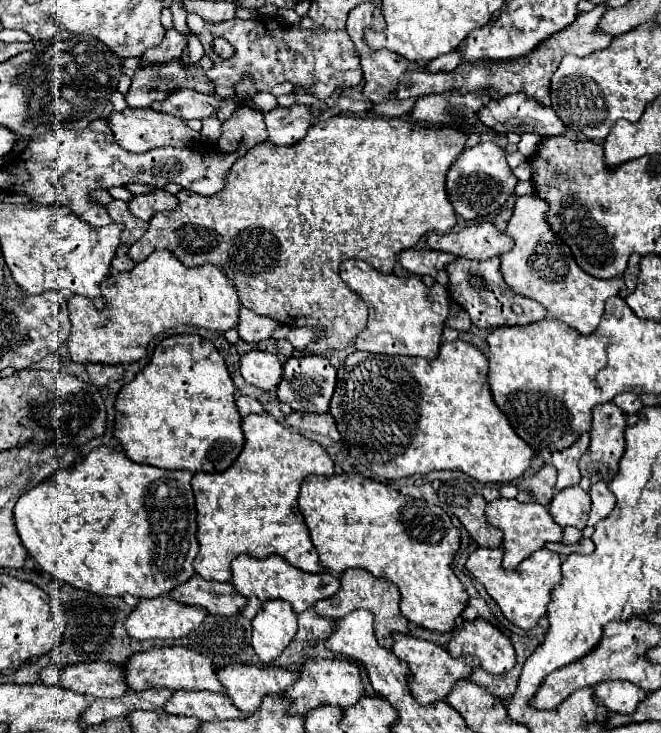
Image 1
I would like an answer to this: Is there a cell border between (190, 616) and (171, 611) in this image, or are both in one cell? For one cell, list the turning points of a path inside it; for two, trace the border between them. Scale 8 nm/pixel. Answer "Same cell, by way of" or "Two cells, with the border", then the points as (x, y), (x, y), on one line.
Same cell, by way of (181, 609)

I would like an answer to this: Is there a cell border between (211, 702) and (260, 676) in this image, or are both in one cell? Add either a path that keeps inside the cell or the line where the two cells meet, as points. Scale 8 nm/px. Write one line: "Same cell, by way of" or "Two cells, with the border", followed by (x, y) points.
Two cells, with the border (225, 693), (226, 697), (229, 697), (233, 701), (233, 704), (238, 709), (240, 709), (240, 711), (249, 714)

